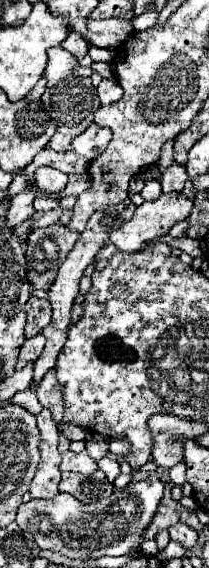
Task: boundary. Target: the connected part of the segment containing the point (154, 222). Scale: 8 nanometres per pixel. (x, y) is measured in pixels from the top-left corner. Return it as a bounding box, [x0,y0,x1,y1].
[109,192,193,252]

